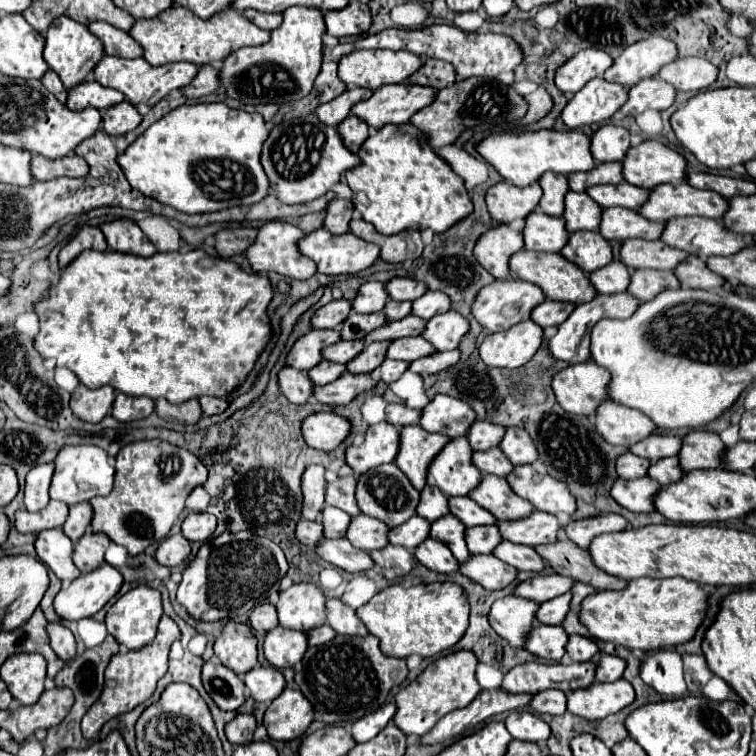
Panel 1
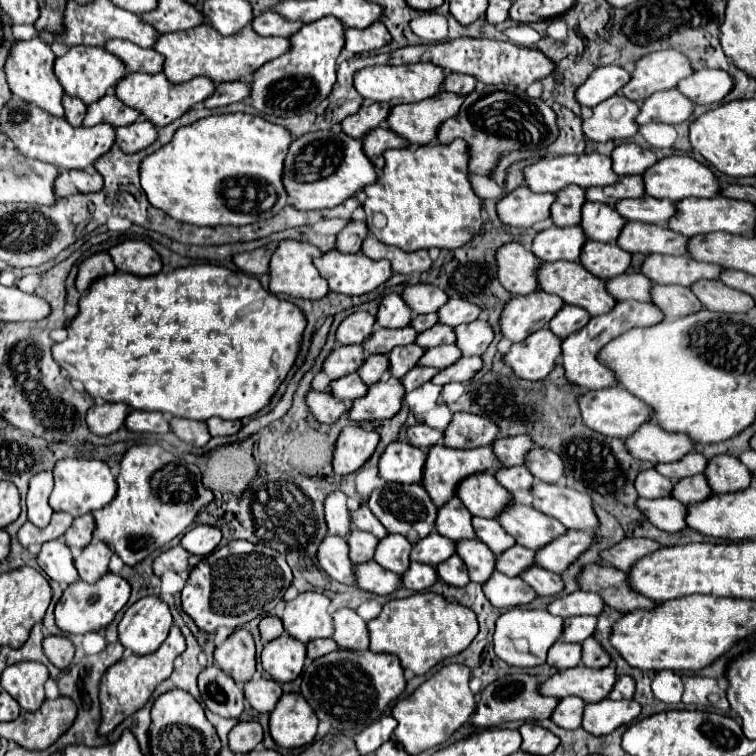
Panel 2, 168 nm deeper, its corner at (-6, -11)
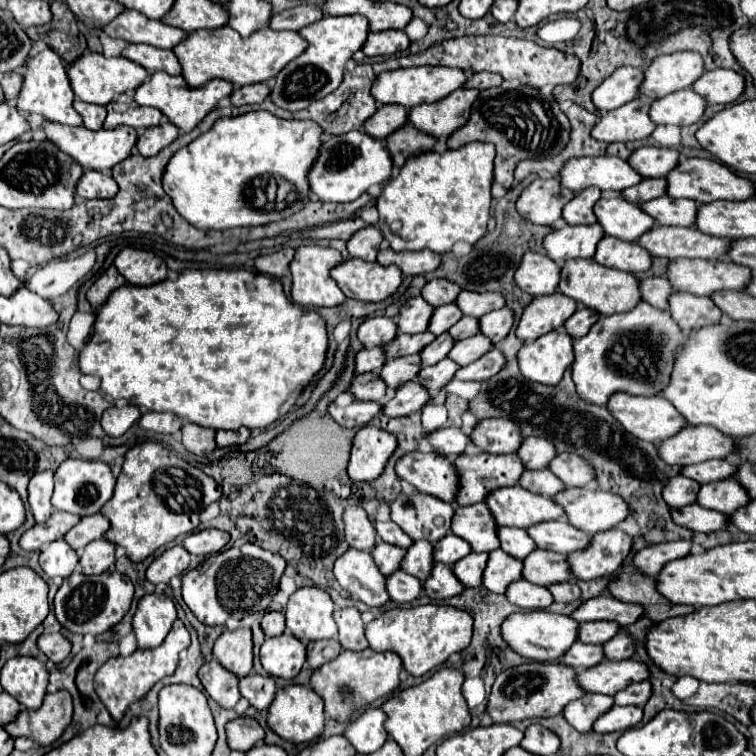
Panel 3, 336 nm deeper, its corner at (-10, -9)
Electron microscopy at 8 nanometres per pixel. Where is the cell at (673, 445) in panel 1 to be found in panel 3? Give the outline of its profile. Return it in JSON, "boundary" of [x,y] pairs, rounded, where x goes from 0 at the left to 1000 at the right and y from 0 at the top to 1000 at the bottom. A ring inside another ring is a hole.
{"boundary":[[[935,608],[927,614],[914,614],[903,619],[903,630],[925,638],[925,640],[938,640],[948,635],[964,635],[970,632],[975,616],[962,611],[962,608]]]}

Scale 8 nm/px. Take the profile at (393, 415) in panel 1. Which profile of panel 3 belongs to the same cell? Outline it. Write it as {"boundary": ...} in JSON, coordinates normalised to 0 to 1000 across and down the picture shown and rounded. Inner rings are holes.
{"boundary":[[[583,566],[565,577],[567,587],[578,601],[589,601],[591,606],[604,606],[615,598],[615,593],[623,587],[623,579],[610,571],[610,566]]]}

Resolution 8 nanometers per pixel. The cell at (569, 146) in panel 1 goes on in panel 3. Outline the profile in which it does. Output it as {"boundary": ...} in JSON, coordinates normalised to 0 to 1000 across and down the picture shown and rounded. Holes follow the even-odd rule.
{"boundary":[[[816,206],[755,209],[739,233],[742,243],[758,254],[769,254],[779,246],[806,254],[824,254],[827,249],[835,249],[851,238],[851,233],[840,228],[832,214]]]}

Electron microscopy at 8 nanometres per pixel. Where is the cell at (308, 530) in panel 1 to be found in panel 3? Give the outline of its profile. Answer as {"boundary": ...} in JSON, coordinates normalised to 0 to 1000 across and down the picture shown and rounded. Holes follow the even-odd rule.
{"boundary":[[[462,725],[443,743],[443,765],[454,780],[472,788],[488,804],[501,804],[517,791],[512,788],[509,762],[501,759],[496,741],[488,730]]]}

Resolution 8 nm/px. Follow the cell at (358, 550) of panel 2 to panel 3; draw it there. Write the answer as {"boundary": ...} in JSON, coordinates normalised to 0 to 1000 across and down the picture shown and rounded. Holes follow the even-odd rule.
{"boundary":[[[501,717],[501,720],[496,722],[496,728],[493,728],[496,746],[501,749],[501,754],[504,754],[507,762],[515,762],[515,759],[520,759],[522,754],[530,751],[533,733],[536,733],[533,725],[517,722],[517,720],[509,720],[509,717]]]}

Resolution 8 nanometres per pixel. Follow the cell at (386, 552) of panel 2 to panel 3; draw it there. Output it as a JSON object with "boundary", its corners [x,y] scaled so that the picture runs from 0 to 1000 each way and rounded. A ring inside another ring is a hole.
{"boundary":[[[554,714],[554,717],[546,717],[546,722],[538,728],[538,735],[533,738],[530,743],[530,751],[560,767],[565,765],[565,759],[570,759],[570,749],[573,749],[573,720],[565,717],[565,714]]]}

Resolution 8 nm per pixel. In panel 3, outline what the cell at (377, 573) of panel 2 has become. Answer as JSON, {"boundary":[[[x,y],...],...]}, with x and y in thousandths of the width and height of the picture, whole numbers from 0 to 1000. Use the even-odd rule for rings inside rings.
{"boundary":[[[525,754],[512,765],[512,783],[522,796],[546,796],[557,788],[560,772],[549,762]]]}

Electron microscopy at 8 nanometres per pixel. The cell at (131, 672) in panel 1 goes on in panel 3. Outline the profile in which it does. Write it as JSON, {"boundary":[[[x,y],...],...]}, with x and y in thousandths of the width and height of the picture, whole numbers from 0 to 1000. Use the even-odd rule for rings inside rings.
{"boundary":[[[218,844],[216,852],[208,854],[205,860],[181,857],[173,868],[144,870],[128,886],[128,892],[126,892],[126,915],[134,923],[134,929],[139,931],[139,937],[144,939],[144,944],[149,947],[152,955],[157,955],[163,950],[163,942],[168,939],[168,934],[181,929],[184,923],[189,923],[202,910],[205,902],[210,902],[213,897],[231,889],[239,860],[242,860],[242,854],[234,854],[231,849],[226,849],[226,844]]]}

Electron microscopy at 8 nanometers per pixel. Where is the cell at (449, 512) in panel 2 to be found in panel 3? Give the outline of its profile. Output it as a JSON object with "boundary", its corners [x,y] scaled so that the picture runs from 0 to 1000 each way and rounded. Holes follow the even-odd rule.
{"boundary":[[[642,664],[626,669],[607,669],[599,683],[597,704],[618,714],[626,730],[649,730],[660,725],[657,693]]]}

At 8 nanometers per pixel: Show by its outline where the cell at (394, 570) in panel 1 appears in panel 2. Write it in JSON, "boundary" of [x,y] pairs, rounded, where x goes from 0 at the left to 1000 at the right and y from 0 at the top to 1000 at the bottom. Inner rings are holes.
{"boundary":[[[544,743],[538,757],[530,759],[530,772],[546,783],[560,783],[565,778],[570,778],[578,767],[578,754],[567,746],[557,746],[557,743]]]}

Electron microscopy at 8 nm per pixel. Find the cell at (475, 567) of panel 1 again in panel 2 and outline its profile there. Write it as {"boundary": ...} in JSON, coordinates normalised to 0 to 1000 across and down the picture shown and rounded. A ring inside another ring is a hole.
{"boundary":[[[655,754],[655,762],[649,762],[649,767],[644,767],[644,772],[639,772],[639,783],[655,804],[692,802],[710,788],[708,780],[700,772],[694,772],[689,765],[665,762],[657,754]]]}

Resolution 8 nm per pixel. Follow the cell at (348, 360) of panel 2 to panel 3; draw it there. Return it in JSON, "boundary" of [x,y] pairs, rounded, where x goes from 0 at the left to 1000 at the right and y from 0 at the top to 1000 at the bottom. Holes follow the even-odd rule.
{"boundary":[[[480,460],[470,474],[470,489],[472,492],[496,492],[504,489],[512,479],[512,468],[507,468],[507,460]]]}

